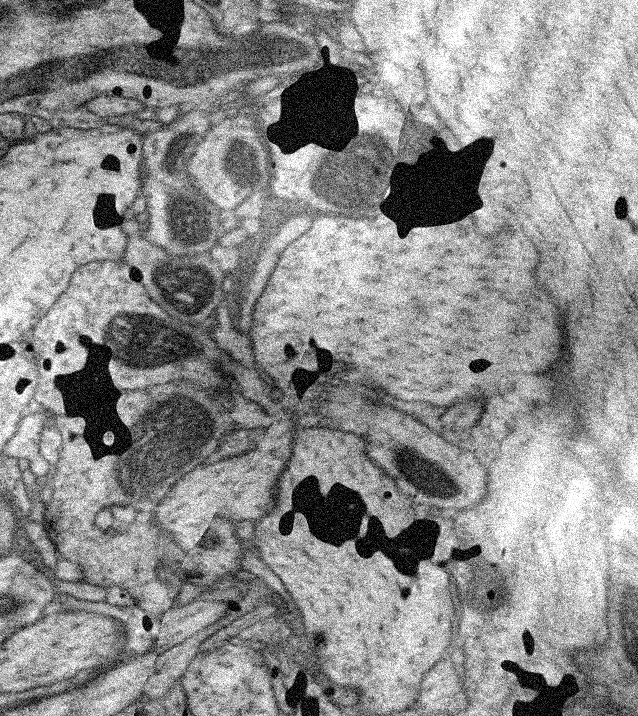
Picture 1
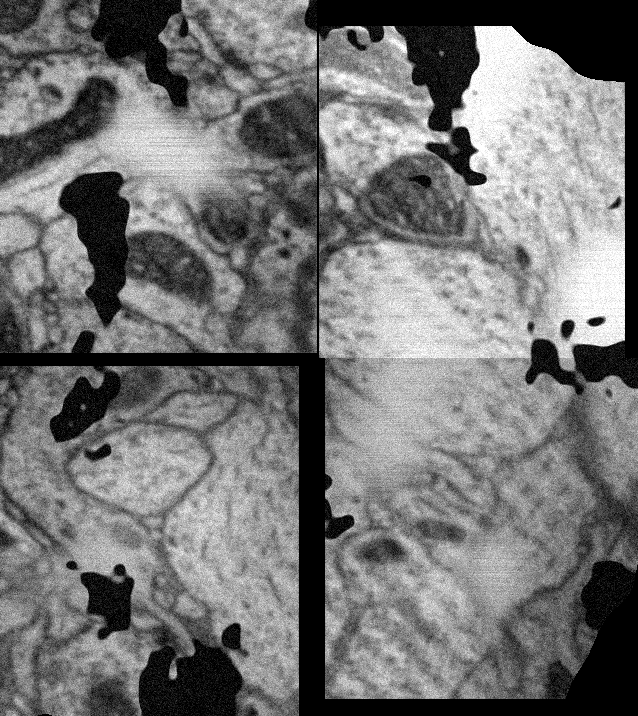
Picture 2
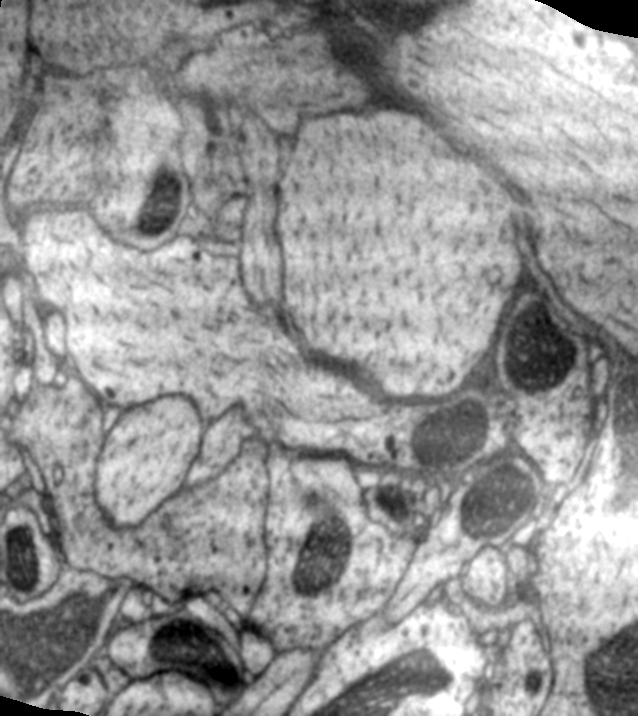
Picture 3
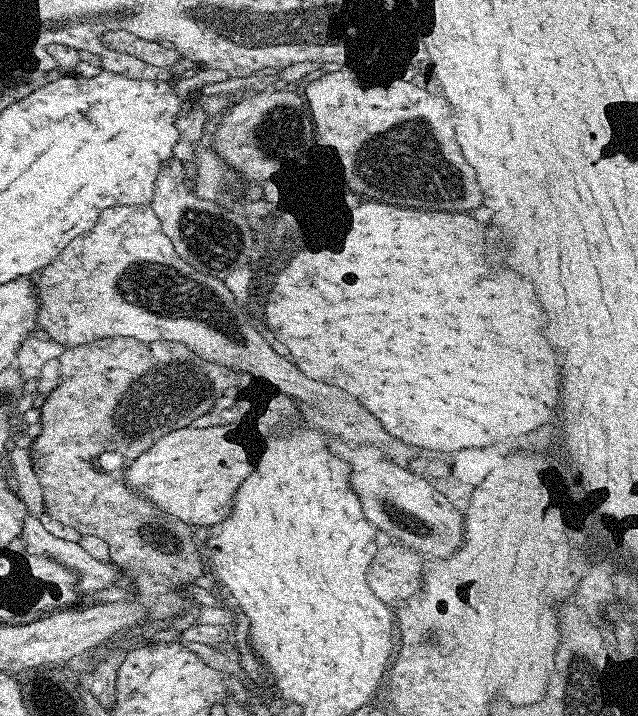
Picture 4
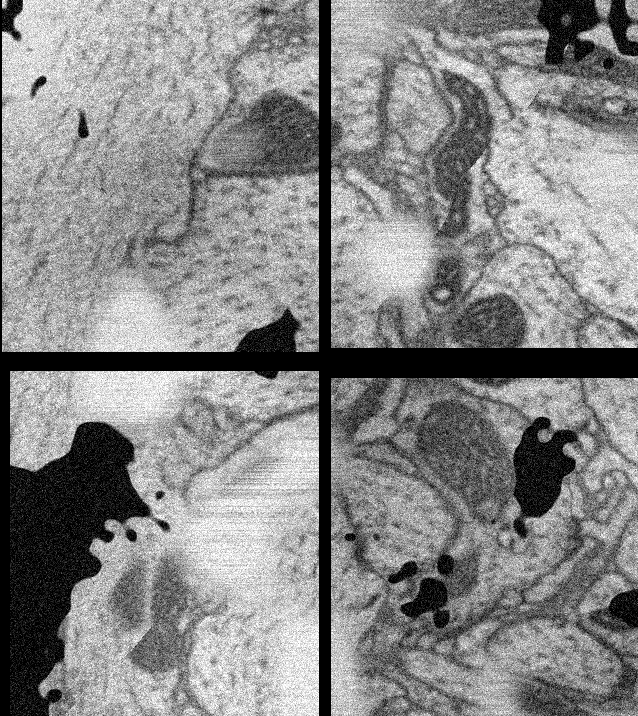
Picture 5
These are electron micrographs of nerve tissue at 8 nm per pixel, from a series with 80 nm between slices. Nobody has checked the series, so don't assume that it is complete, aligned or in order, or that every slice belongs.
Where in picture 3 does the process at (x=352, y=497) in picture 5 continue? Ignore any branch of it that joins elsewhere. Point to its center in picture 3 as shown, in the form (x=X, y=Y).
(x=150, y=449)

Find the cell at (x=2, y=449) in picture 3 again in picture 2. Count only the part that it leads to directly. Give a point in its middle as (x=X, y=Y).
(x=63, y=621)

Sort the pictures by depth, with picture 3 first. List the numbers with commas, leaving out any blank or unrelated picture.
3, 2, 4, 1, 5

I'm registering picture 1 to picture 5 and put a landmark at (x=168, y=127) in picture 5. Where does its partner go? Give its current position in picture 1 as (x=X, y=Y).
(x=491, y=127)

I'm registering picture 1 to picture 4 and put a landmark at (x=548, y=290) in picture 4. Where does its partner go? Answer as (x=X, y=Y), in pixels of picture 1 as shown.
(x=543, y=231)

